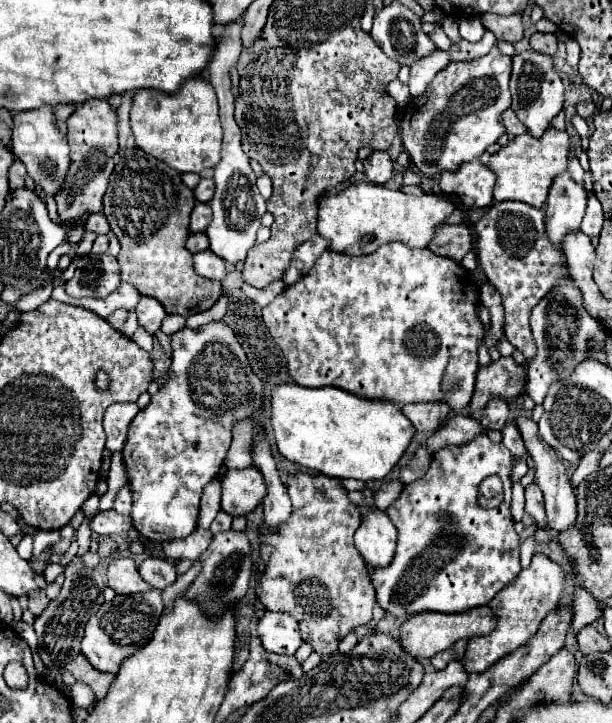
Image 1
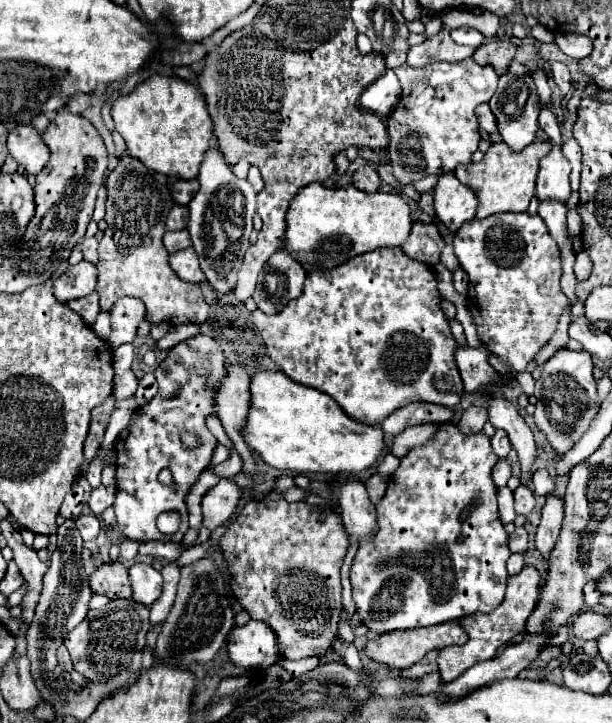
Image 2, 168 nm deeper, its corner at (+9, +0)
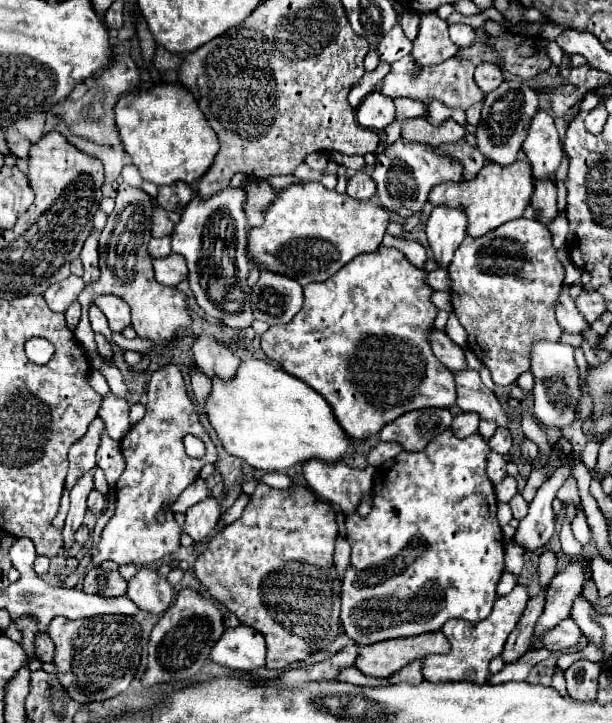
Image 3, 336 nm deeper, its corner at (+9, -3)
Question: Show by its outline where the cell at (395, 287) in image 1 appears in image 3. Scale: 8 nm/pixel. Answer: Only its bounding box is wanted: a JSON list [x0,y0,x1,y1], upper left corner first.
[261,247,455,441]

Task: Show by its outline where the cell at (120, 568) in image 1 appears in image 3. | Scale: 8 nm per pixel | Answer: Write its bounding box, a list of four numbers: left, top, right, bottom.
[83,569,127,597]

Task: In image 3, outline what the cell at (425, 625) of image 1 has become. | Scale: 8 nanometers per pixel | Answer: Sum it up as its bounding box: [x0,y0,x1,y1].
[355,631,451,677]

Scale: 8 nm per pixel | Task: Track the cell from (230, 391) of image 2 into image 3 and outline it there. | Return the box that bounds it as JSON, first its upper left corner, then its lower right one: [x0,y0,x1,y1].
[193,335,239,381]

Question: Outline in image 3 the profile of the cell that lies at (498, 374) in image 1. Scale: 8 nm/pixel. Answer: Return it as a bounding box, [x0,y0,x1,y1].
[431,331,467,373]

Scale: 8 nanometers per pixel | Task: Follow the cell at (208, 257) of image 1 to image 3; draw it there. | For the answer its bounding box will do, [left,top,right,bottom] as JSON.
[153,253,189,287]

